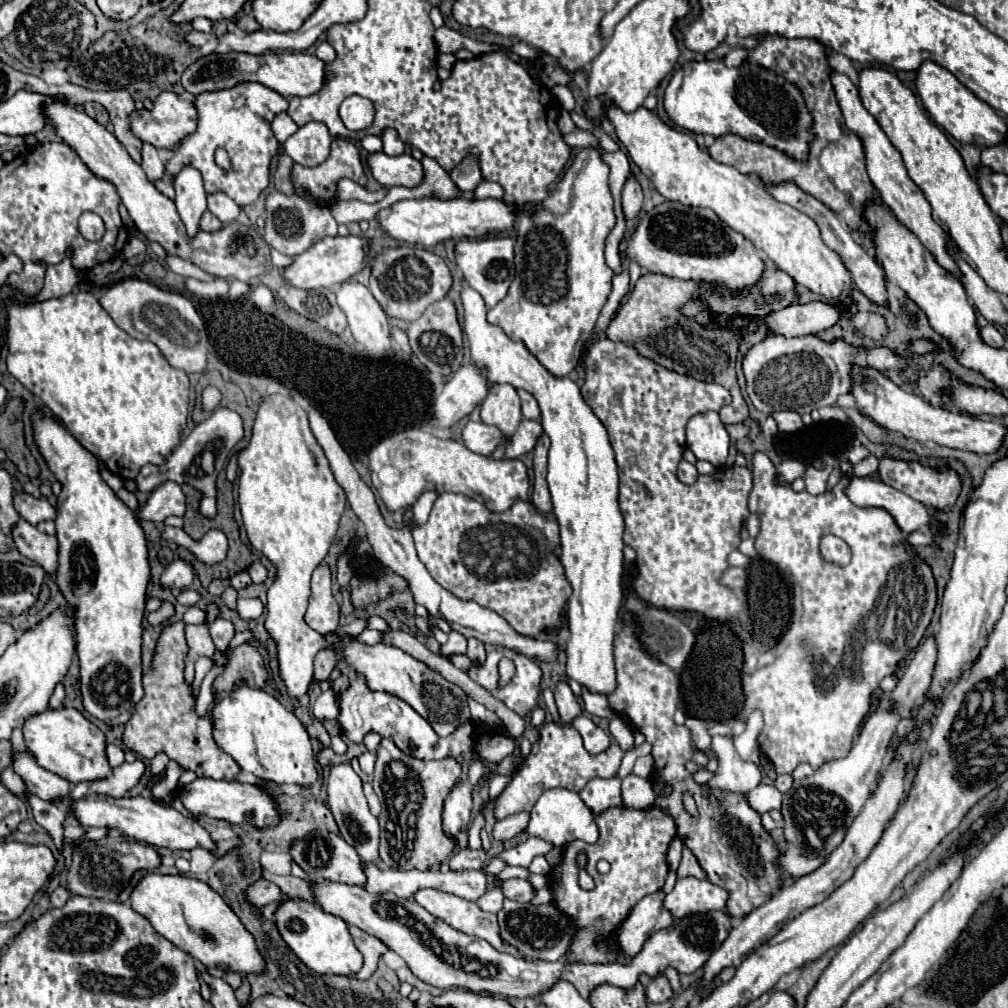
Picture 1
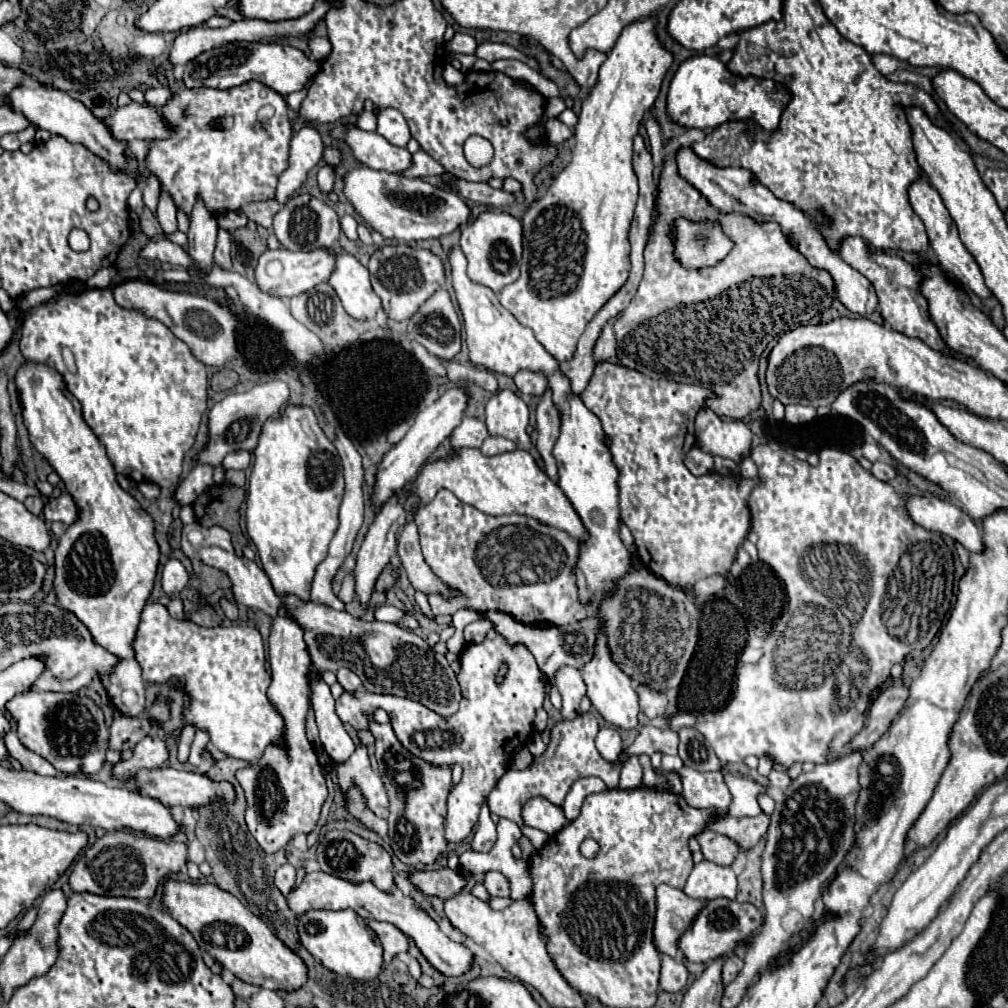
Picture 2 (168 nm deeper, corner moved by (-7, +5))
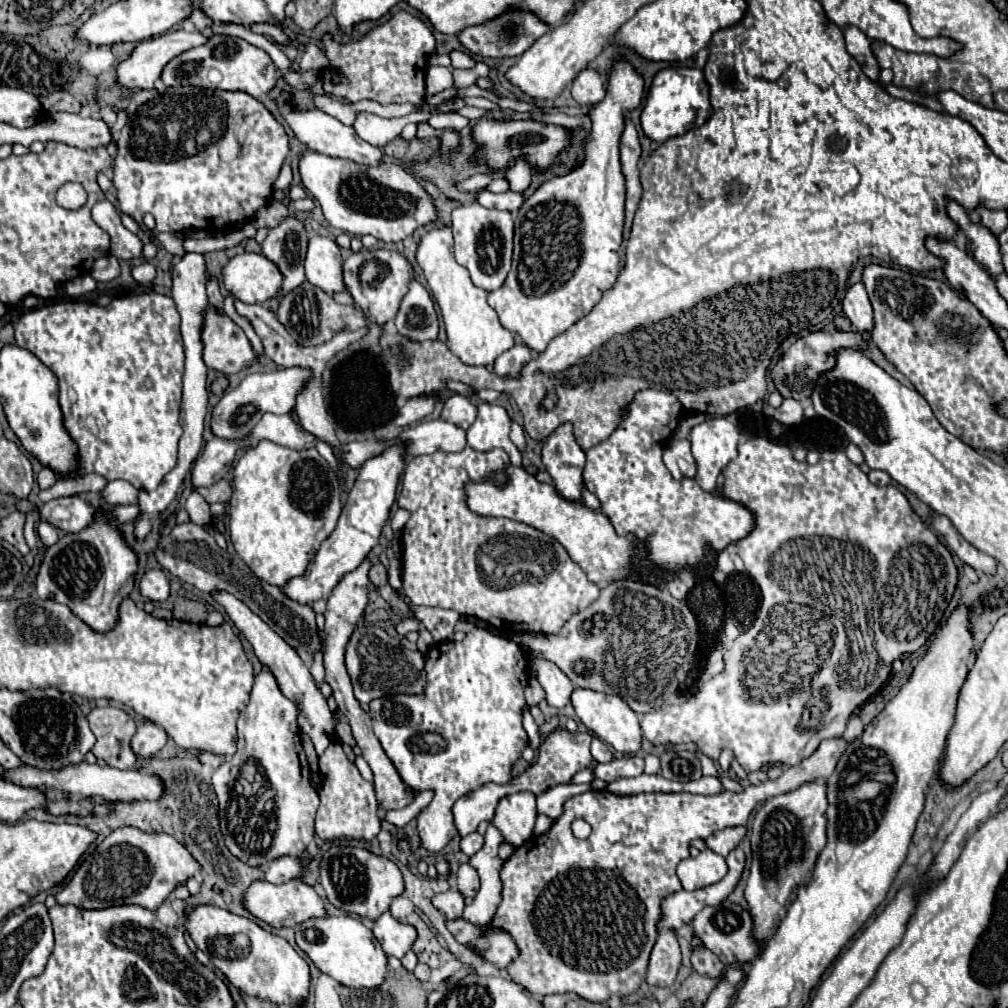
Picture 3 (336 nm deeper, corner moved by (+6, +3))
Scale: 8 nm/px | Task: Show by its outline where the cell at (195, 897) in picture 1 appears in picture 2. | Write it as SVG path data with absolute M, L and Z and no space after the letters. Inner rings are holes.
M169 880L165 884L165 904L171 916L195 936L201 950L207 950L239 980L285 992L299 990L307 982L307 964L303 958L285 946L285 942L281 942L267 924L247 910L233 894L227 894L213 884Z

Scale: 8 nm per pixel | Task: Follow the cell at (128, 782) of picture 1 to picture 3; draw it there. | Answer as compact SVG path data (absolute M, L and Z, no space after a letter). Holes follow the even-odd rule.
M144 722L138 728L138 732L132 736L130 746L132 746L132 750L134 750L136 756L140 756L140 758L152 758L152 756L156 756L164 748L166 740L168 740L168 734L158 724Z

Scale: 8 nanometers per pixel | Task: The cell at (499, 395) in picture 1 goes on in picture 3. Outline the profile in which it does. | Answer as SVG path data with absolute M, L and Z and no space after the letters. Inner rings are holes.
M482 402L478 406L478 416L474 424L466 430L468 446L472 446L474 450L482 450L482 452L492 450L492 448L502 448L510 456L510 462L520 466L522 454L508 438L510 424L512 420L502 406Z

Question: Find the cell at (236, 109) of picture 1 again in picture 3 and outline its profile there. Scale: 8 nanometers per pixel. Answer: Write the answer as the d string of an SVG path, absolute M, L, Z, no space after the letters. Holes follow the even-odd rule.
M174 86L174 88L166 88L164 92L158 90L138 90L132 96L132 104L128 106L128 122L120 132L120 140L118 140L118 156L114 160L114 188L116 188L116 196L118 196L118 208L132 216L140 226L142 226L142 216L146 212L150 212L156 220L156 230L158 232L182 232L186 228L202 228L208 232L220 230L228 224L234 222L248 222L256 210L264 204L270 202L272 198L272 184L278 178L278 172L282 168L282 162L288 156L288 136L282 128L282 124L268 112L268 108L258 102L256 98L252 98L246 92L228 92L228 90L206 90L206 88L196 88L196 86ZM232 148L234 156L232 160L222 158L224 150Z

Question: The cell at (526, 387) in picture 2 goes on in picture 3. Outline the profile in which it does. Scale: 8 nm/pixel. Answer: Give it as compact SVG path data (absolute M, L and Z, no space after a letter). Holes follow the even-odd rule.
M516 342L516 346L508 352L504 352L496 362L494 362L494 372L500 378L518 378L522 374L522 368L532 360L530 348L524 344Z

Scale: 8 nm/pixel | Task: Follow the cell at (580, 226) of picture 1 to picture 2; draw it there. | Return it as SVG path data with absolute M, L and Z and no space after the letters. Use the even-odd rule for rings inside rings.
M643 18L631 26L627 26L615 48L611 50L611 54L607 56L605 64L601 66L599 70L599 80L597 80L597 86L589 92L587 100L583 102L583 110L579 114L579 122L575 126L575 134L573 134L573 156L571 156L571 162L555 176L555 180L551 182L551 186L547 188L547 192L537 198L529 210L525 212L523 216L523 260L521 260L521 276L517 282L513 284L507 284L501 294L499 294L499 302L523 324L523 326L529 326L533 332L535 332L535 338L543 344L543 348L557 360L557 362L563 362L563 360L569 360L575 352L575 346L577 346L577 340L579 336L583 334L585 326L589 324L589 320L599 312L599 308L607 302L607 298L611 298L611 294L615 294L615 290L619 290L619 286L623 286L623 282L627 280L627 274L631 270L631 266L627 266L627 262L631 262L627 258L629 254L629 242L627 242L627 234L629 234L629 228L631 228L631 218L633 218L633 210L635 210L635 202L637 202L637 192L639 192L639 186L637 186L637 178L635 178L635 170L633 170L633 162L631 162L631 154L633 154L633 138L639 130L639 124L643 120L643 116L651 110L653 102L657 100L659 96L659 88L661 88L661 82L663 82L663 76L665 72L669 70L671 62L673 62L673 56L659 44L657 36L655 36L655 30L653 30L653 18Z

